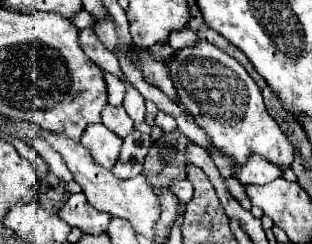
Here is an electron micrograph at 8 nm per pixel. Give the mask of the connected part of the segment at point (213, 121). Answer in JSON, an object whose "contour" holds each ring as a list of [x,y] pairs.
{"contour":[[[199,40],[191,48],[177,50],[167,60],[167,68],[179,100],[189,108],[195,122],[205,130],[213,144],[235,164],[243,166],[253,152],[265,156],[279,168],[293,162],[293,146],[267,114],[259,86],[235,58],[209,42]]]}

